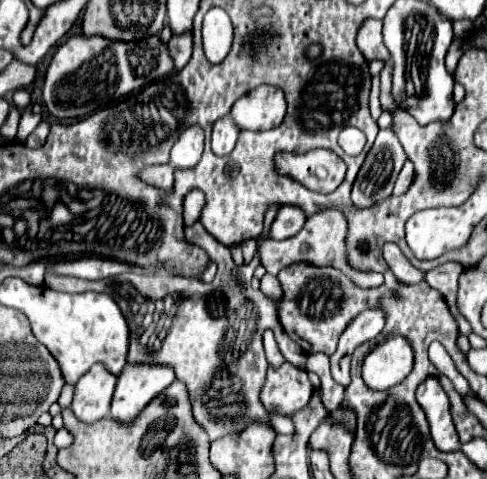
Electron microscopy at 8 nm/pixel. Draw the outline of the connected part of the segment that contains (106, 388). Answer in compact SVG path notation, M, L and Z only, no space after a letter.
M95 363L75 385L75 397L71 403L73 413L83 423L95 423L109 417L109 407L117 375L111 375L103 363Z

